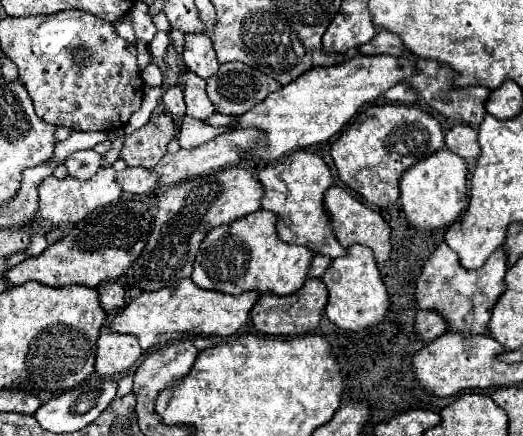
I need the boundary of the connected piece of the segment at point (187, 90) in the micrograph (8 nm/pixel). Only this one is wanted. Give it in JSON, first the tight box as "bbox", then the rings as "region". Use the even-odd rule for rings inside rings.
{"bbox":[179,72,215,120],"region":[[[187,72],[179,78],[183,84],[183,94],[185,94],[185,104],[187,104],[187,116],[195,120],[207,120],[215,108],[211,100],[205,94],[205,80],[197,78],[193,72]]]}

